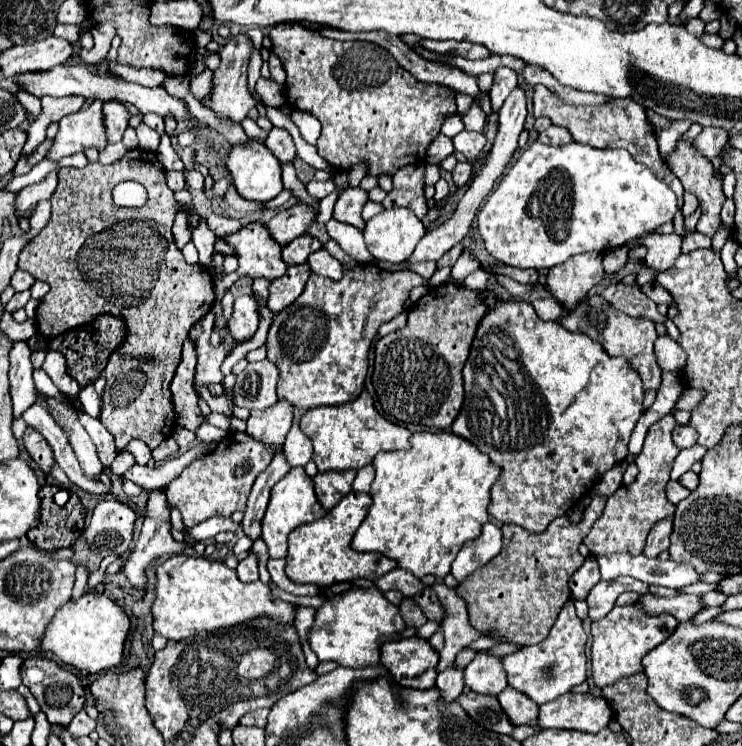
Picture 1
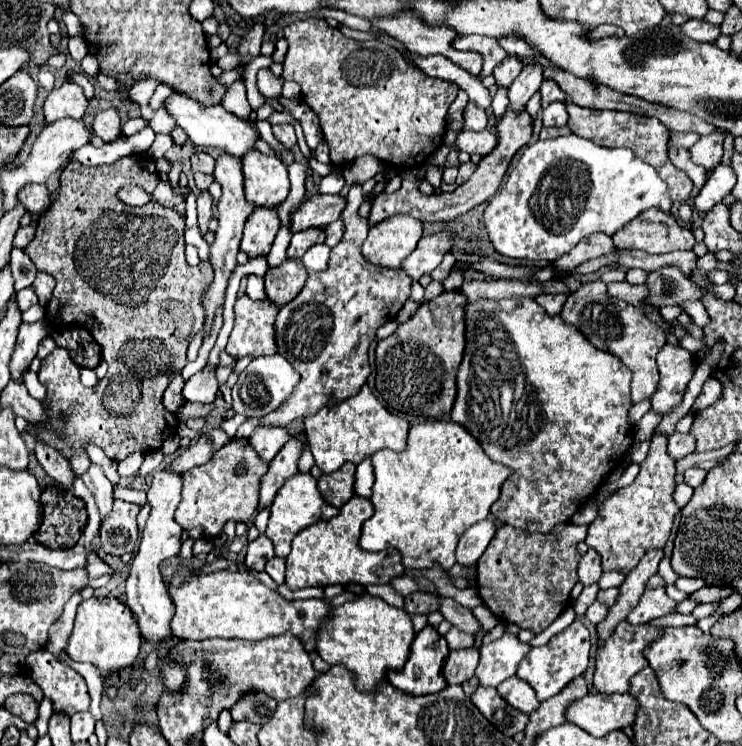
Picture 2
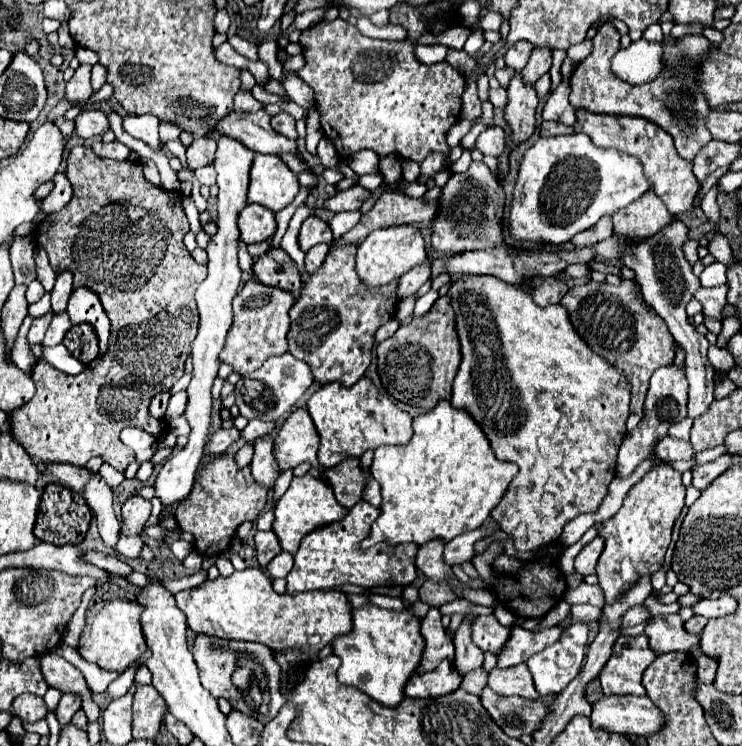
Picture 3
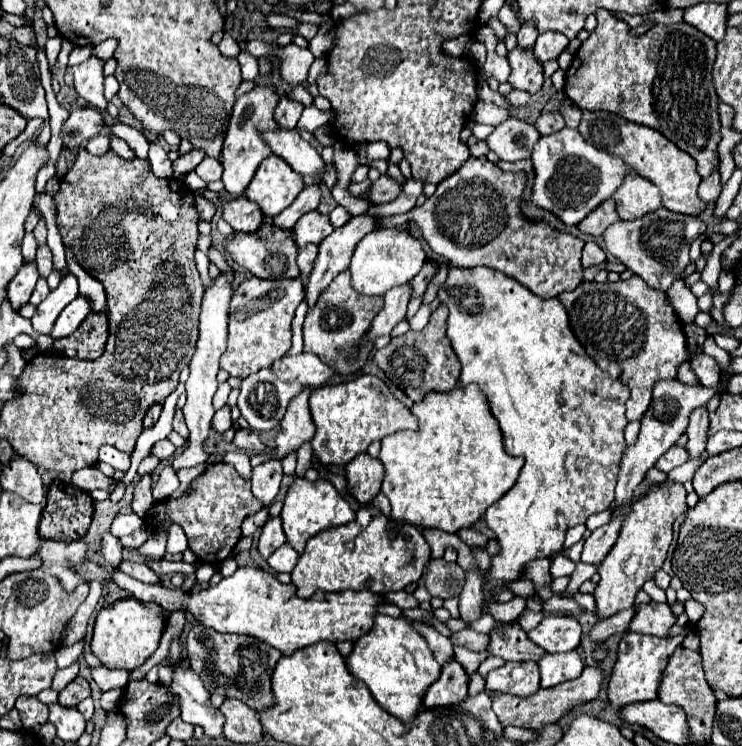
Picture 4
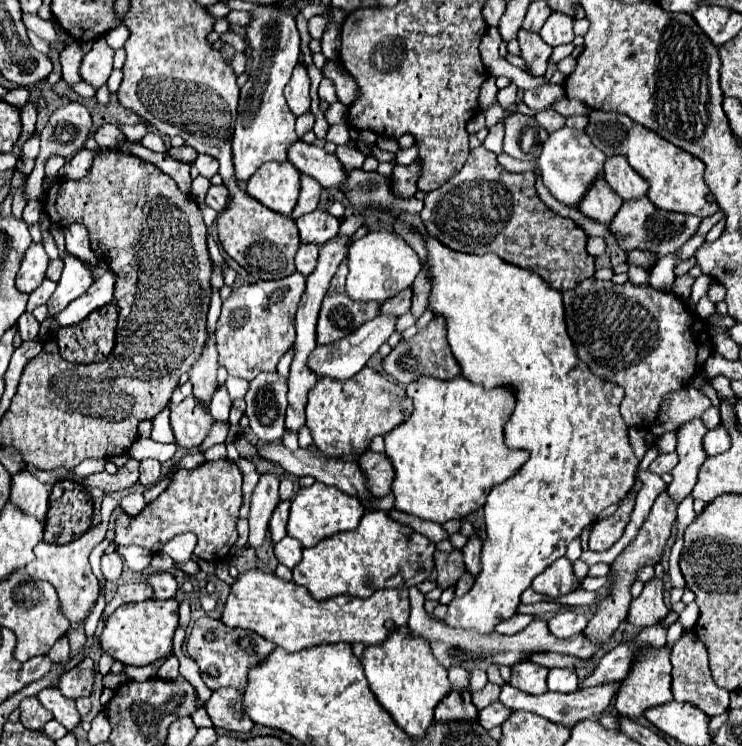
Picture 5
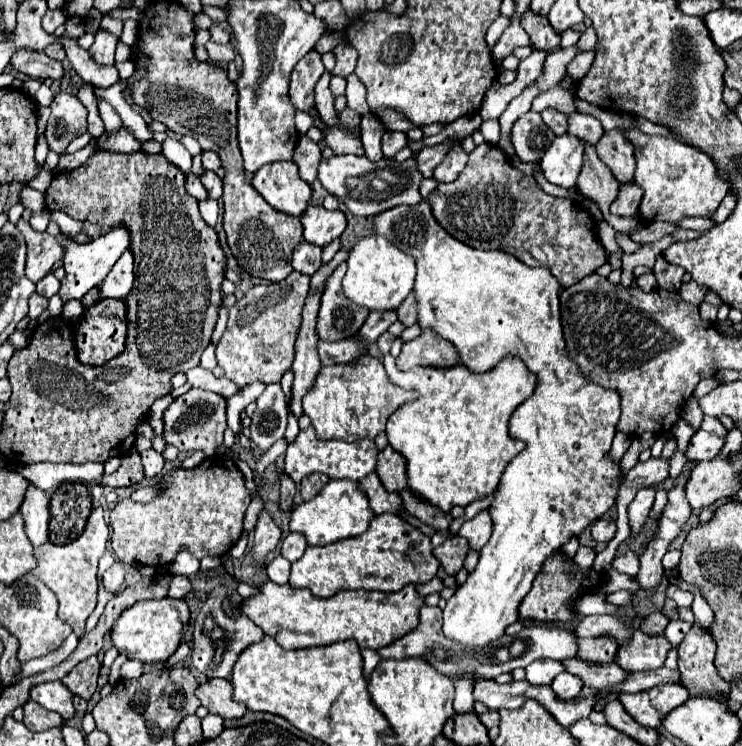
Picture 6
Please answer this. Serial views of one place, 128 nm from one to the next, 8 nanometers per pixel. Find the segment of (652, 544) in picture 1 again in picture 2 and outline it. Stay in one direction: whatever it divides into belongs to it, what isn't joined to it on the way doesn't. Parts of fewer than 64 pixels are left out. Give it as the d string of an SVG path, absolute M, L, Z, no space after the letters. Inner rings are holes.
M660 550L658 552L648 552L640 560L640 564L626 576L624 584L620 586L620 594L616 598L616 604L610 606L608 616L596 626L598 642L604 642L614 632L616 624L620 624L628 616L628 612L638 606L640 596L646 590L646 582L652 574L658 572L658 564L660 564L662 558L664 558L664 552L660 552Z

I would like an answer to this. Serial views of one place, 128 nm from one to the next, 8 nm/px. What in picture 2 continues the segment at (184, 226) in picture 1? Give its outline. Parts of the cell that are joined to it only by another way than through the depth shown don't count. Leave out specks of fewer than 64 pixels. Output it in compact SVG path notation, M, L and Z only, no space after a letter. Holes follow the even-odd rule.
M160 180L158 182L158 186L156 186L156 190L152 192L152 200L156 200L158 204L162 204L162 206L168 206L168 208L174 208L174 210L178 210L178 212L186 212L186 208L184 208L184 200L180 198L180 196L176 196L174 192L172 192L172 188L170 188L170 184L168 182L164 182L164 180Z

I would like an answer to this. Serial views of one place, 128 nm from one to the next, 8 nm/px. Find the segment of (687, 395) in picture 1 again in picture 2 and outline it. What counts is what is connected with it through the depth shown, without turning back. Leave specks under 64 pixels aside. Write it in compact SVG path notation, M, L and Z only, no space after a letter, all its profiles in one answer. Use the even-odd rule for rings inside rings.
M712 376L704 382L704 388L702 388L702 394L696 398L694 406L692 406L692 412L694 410L704 410L708 408L710 404L714 404L718 398L722 396L722 384Z

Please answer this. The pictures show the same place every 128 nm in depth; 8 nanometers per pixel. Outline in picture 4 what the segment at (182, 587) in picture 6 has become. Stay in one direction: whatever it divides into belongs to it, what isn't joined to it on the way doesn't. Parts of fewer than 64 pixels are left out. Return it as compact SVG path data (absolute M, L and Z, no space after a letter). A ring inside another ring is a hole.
M120 562L118 568L120 568L122 572L126 572L128 576L132 576L132 578L136 578L136 580L140 580L140 582L146 582L146 584L158 584L158 582L162 582L160 576L158 576L154 570L150 570L146 564Z

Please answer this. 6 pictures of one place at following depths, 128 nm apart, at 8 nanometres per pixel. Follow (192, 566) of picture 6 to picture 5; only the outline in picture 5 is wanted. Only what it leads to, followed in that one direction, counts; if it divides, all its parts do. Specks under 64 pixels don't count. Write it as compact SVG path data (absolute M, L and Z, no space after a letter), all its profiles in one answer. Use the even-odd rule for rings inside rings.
M192 532L174 536L166 546L164 546L164 554L168 554L174 560L174 568L180 568L180 564L192 560L194 554L194 546L196 546L196 536Z

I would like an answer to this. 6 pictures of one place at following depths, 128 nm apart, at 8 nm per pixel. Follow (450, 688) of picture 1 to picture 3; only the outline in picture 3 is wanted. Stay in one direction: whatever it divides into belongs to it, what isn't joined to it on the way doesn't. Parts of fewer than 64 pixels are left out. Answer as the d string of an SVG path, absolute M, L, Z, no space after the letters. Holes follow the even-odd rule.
M466 614L460 628L456 630L456 640L454 640L456 658L454 658L454 662L462 674L468 674L470 670L480 668L482 660L484 660L484 652L472 644L470 628L472 628L474 618L476 618L476 614Z

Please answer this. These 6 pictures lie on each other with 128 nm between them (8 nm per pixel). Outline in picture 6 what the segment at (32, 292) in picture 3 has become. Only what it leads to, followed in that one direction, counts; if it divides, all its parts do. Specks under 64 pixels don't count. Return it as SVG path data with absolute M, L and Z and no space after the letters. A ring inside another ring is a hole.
M54 274L44 276L44 280L40 280L36 284L36 292L42 294L42 296L46 296L46 298L52 298L58 290L60 290L60 282L54 278Z

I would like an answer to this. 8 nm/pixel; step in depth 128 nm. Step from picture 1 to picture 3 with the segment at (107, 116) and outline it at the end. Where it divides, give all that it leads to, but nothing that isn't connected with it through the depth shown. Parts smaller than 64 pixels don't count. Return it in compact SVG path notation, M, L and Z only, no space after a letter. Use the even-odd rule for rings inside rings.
M82 110L74 122L76 122L76 134L84 140L102 136L110 128L106 114L100 110Z

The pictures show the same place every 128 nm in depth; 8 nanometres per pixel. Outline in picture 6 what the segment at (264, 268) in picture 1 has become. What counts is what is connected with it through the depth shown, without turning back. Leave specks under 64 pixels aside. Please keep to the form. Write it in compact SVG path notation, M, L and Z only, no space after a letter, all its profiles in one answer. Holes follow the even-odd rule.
M204 170L204 172L200 174L200 182L202 182L204 188L208 190L210 198L218 200L218 198L222 196L222 180L216 176L216 172L208 172L208 170Z

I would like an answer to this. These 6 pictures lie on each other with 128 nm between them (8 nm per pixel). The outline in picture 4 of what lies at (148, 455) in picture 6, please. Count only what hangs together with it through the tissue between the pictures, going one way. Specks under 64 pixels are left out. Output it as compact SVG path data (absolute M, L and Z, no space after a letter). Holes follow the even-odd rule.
M144 474L134 490L134 500L132 500L132 510L142 519L146 517L146 510L154 504L152 498L152 474Z

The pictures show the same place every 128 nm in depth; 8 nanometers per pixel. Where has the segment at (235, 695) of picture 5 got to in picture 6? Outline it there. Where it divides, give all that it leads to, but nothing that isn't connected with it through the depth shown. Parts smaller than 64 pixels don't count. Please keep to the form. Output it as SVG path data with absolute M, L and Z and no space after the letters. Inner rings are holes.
M206 680L198 684L196 696L200 698L202 706L208 708L208 712L220 714L224 718L240 718L246 712L246 706L232 698L230 680Z

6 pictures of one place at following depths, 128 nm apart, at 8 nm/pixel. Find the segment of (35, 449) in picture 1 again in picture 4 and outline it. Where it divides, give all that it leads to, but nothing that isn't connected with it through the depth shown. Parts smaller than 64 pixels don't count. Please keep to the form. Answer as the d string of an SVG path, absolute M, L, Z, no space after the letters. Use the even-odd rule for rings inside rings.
M88 466L88 468L82 468L82 470L74 472L72 482L74 482L74 486L78 486L84 492L92 492L96 488L110 488L116 480L106 476L106 474L102 474L98 468Z

